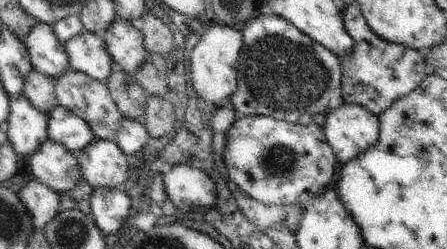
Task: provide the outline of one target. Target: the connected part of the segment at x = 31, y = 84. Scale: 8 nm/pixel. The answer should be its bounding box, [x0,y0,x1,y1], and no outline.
[21,68,58,114]

